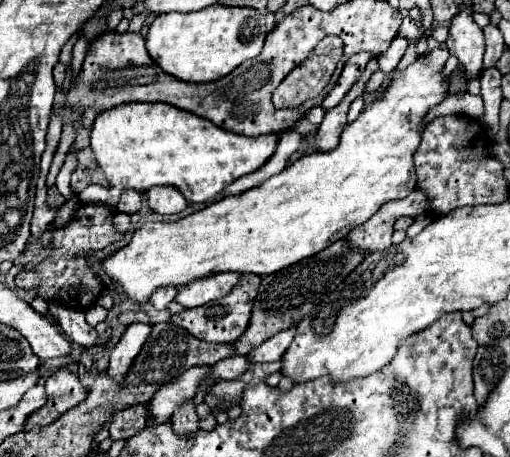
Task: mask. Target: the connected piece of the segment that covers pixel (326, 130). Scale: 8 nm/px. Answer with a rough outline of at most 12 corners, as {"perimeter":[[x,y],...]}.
{"perimeter":[[369,60],[361,78],[325,120],[315,136],[317,150],[337,148],[347,124],[347,110],[363,94],[369,76],[379,70],[377,60]]}

